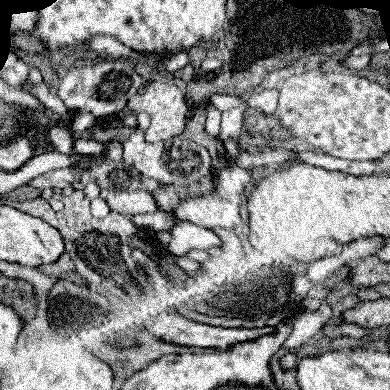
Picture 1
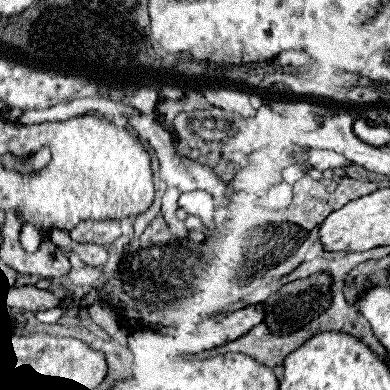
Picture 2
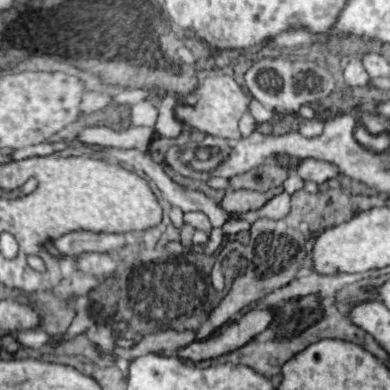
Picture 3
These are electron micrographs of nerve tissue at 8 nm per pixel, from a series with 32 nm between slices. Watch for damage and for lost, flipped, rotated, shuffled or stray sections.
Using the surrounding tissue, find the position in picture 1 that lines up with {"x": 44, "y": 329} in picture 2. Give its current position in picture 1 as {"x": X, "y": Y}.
{"x": 365, "y": 347}

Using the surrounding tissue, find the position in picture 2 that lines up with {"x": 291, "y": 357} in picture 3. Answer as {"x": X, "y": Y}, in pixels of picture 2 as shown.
{"x": 291, "y": 347}

